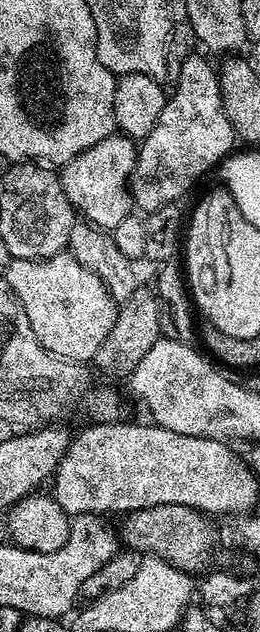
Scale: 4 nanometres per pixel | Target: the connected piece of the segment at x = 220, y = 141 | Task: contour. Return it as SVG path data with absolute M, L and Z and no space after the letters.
M201 55L190 56L180 66L180 74L173 81L174 92L172 88L156 126L138 148L139 160L134 164L130 195L143 213L175 203L176 197L170 192L184 195L209 168L217 169L235 151L236 137L220 98L218 68Z

